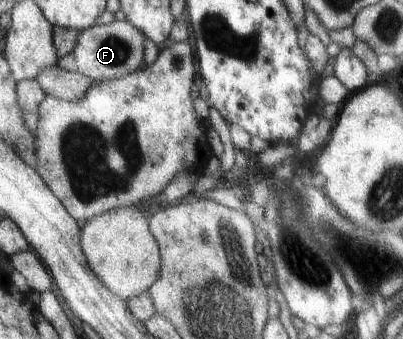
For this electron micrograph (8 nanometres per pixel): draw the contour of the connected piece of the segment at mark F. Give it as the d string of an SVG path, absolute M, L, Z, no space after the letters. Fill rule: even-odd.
M127 19L98 24L82 32L77 51L73 55L61 58L60 66L67 71L85 73L97 81L125 79L146 67L145 39L147 38L141 29Z

